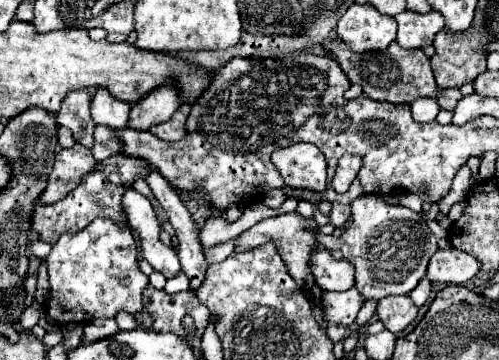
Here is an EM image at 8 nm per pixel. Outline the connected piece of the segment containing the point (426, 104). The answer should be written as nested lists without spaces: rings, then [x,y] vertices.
[[[418,98],[410,104],[412,108],[412,116],[416,122],[434,122],[436,114],[438,114],[438,102],[430,100],[430,98]]]

